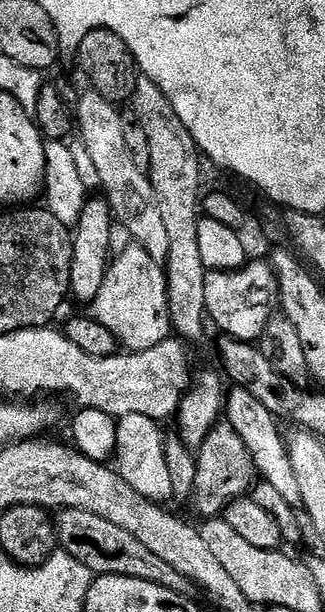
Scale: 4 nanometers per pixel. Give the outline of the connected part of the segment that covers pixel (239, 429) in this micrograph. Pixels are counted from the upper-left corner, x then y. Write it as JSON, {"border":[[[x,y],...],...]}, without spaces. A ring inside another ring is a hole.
{"border":[[[230,389],[223,402],[223,414],[227,425],[235,430],[239,440],[247,446],[247,452],[253,461],[253,469],[259,475],[260,481],[271,484],[283,496],[283,500],[294,508],[300,507],[299,483],[295,471],[291,468],[291,456],[286,435],[281,435],[278,419],[274,418],[263,404],[255,400],[255,396],[246,390]]]}

